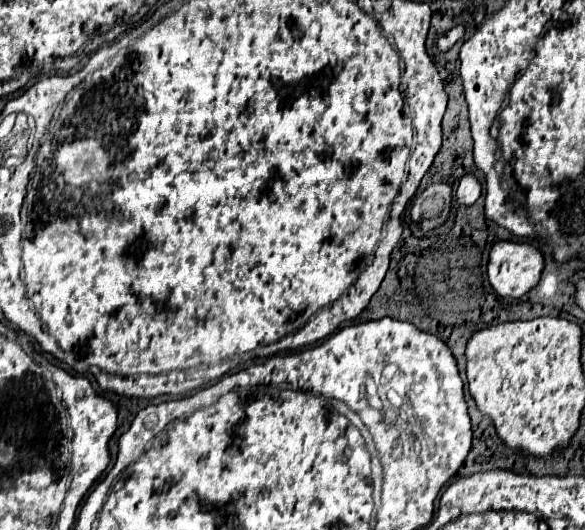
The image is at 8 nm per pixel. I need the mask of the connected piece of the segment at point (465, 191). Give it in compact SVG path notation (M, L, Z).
M465 175L459 181L459 187L455 191L457 205L473 205L481 195L481 189L477 189L477 185L479 185L479 181L473 175Z

